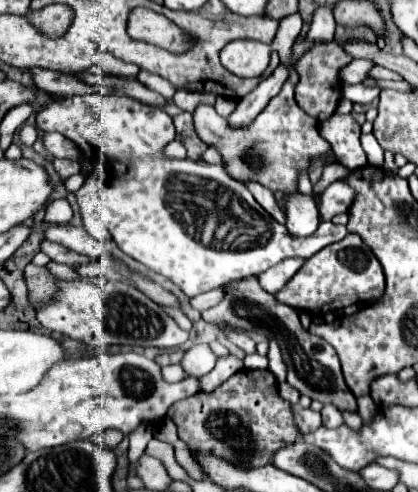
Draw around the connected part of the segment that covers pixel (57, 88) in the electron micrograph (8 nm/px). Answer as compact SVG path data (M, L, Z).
M32 68L34 72L34 86L56 96L74 96L74 94L90 94L90 92L100 92L100 94L112 94L110 90L102 86L90 86L82 80L78 80L74 74L62 74L62 72L50 72L44 68Z

